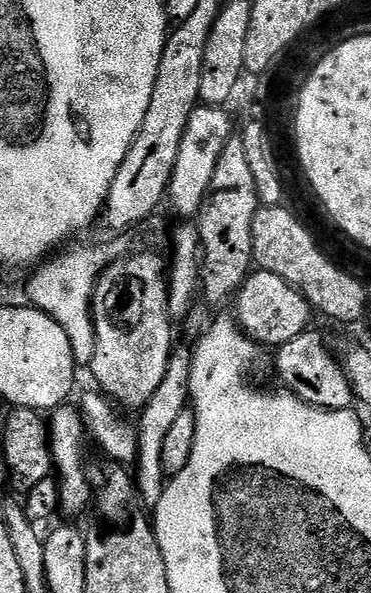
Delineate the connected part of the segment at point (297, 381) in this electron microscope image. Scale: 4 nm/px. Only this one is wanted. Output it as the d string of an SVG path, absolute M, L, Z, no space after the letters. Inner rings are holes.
M310 328L305 333L295 336L287 344L276 347L277 354L277 378L282 387L288 390L290 394L303 399L307 404L318 406L324 410L347 410L354 405L355 399L353 389L345 375L344 365L340 361L333 359L333 354L329 351L329 346L325 343L325 338L321 334L316 334L316 329Z

